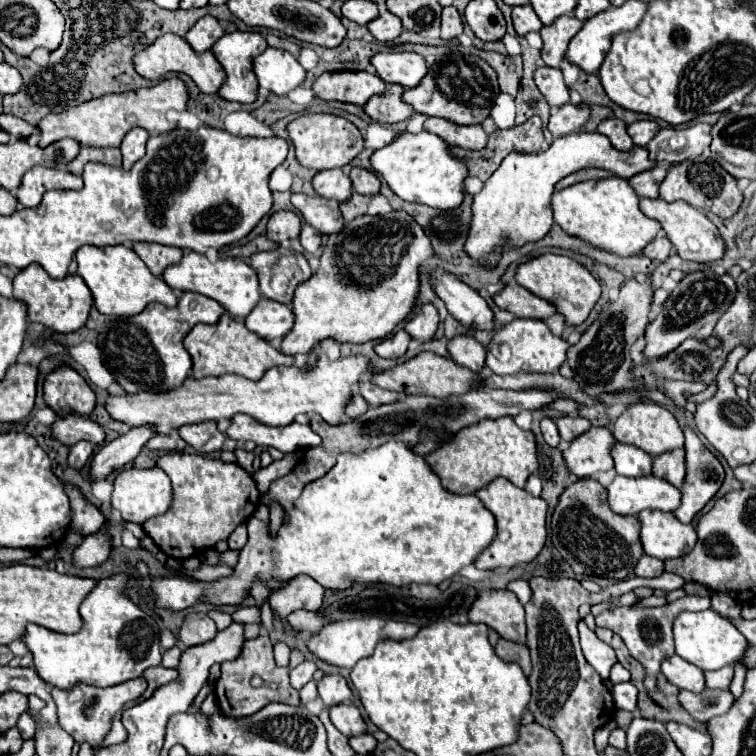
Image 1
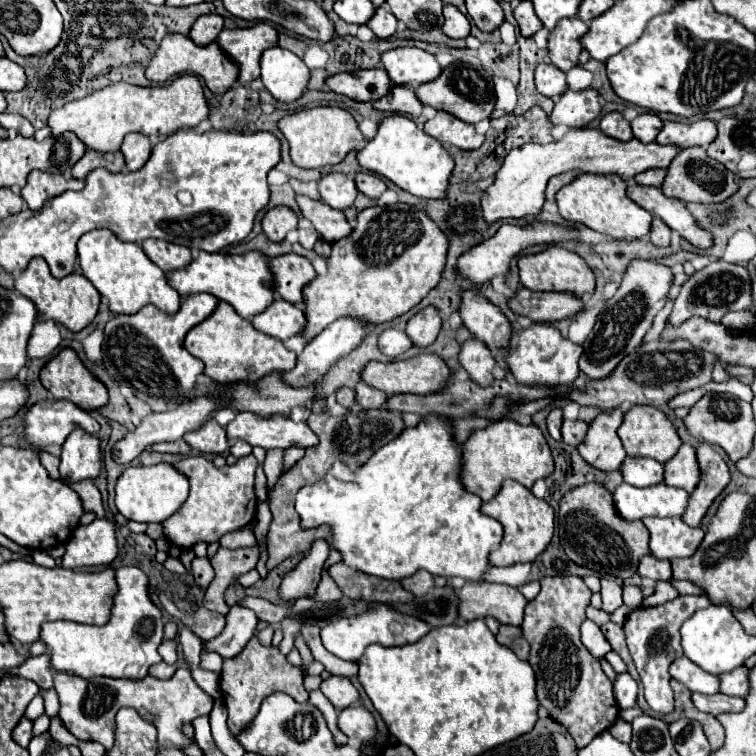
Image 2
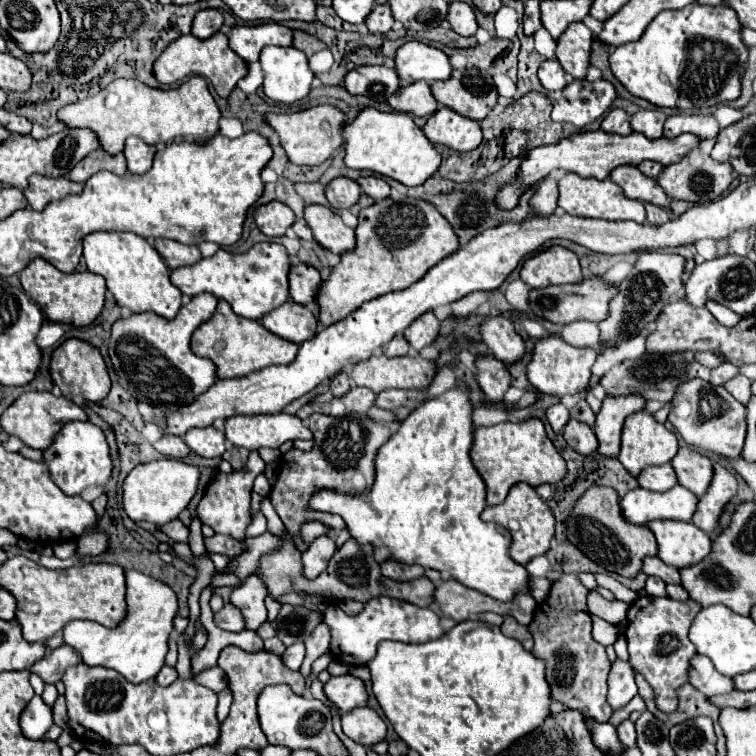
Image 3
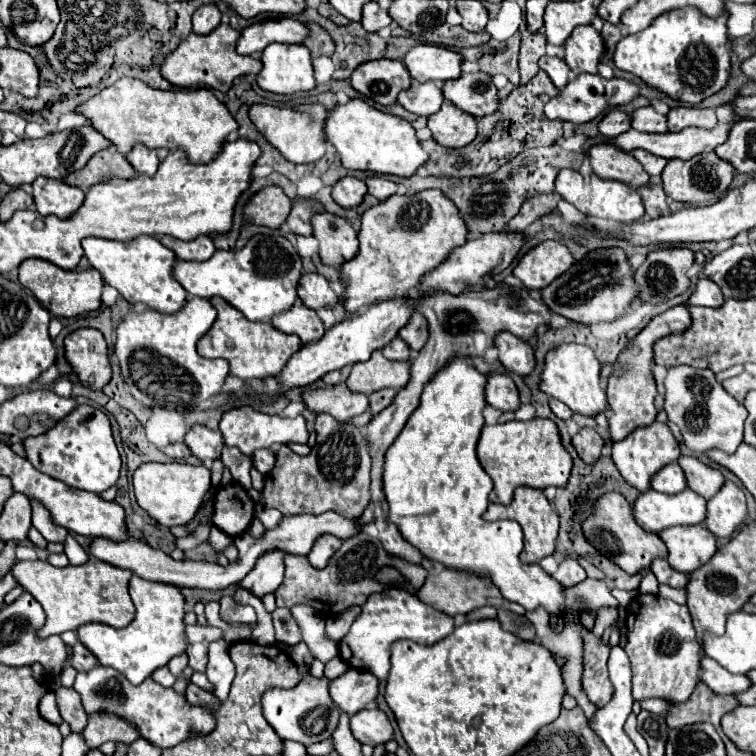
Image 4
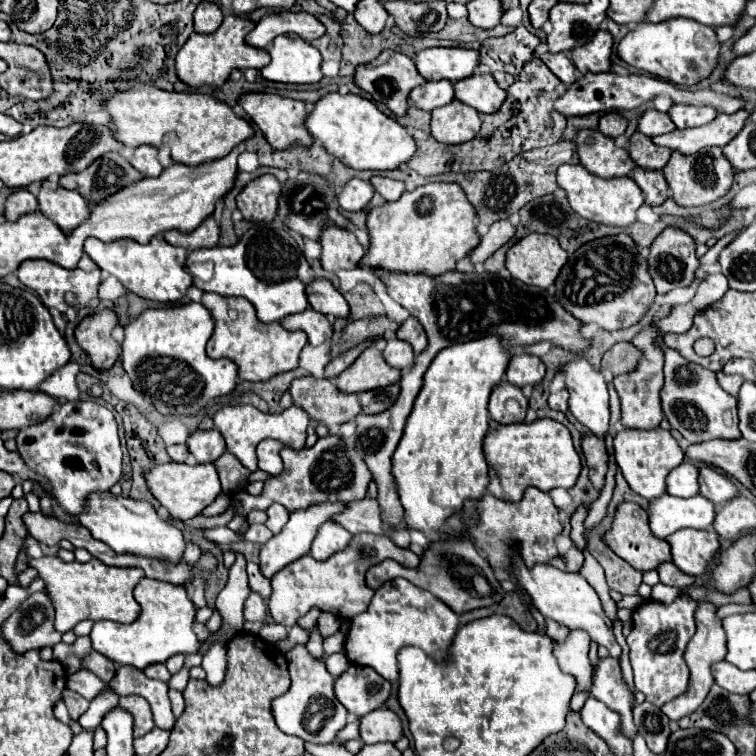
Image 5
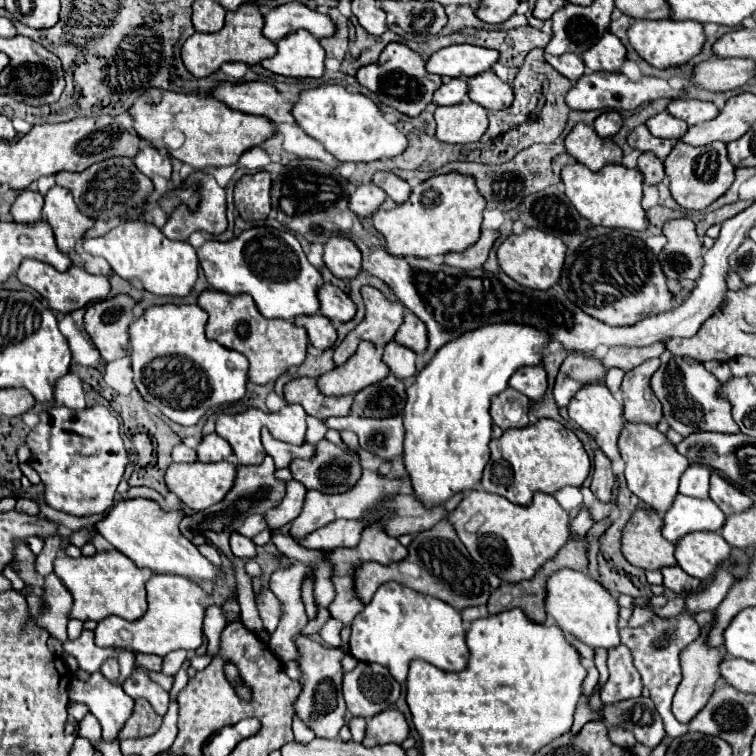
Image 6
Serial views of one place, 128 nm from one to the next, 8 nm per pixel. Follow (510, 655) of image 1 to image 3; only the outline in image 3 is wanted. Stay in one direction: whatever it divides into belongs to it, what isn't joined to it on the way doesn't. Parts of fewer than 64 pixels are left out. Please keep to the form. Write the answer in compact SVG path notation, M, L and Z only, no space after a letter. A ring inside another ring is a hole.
M506 616L506 618L504 618L504 624L500 626L500 630L502 630L502 634L504 634L504 636L518 640L526 650L530 650L530 648L532 648L532 636L530 636L528 628L526 628L526 626L522 626L522 624L518 624L514 618Z

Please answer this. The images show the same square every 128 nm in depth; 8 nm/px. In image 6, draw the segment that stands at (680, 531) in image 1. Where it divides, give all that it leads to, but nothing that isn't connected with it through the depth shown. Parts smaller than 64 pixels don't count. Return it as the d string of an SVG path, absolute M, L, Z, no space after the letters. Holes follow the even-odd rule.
M690 532L676 542L678 566L700 580L712 576L718 562L726 558L730 558L730 546L718 532Z

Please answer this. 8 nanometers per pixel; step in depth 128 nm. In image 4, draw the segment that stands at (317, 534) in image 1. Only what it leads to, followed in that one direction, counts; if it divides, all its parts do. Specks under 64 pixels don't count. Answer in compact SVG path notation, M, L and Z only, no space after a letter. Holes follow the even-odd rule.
M460 358L460 360L454 360L452 364L448 364L448 368L444 368L442 372L438 372L434 378L432 378L432 384L428 384L428 388L424 388L422 392L422 398L420 398L420 406L412 412L412 416L408 418L406 426L402 428L402 432L398 434L398 438L394 440L394 444L388 448L386 456L384 456L384 472L382 472L382 490L384 490L384 496L386 496L386 502L388 502L388 518L398 526L398 532L402 534L402 538L406 542L410 542L416 550L420 550L420 554L432 562L440 562L442 566L446 568L452 568L452 570L458 570L458 572L468 572L468 574L476 574L476 576L482 576L482 578L490 578L492 584L502 592L502 596L510 602L518 602L520 606L524 606L526 610L534 610L538 606L546 608L552 616L560 616L566 608L566 602L564 602L564 588L552 578L548 576L538 564L522 564L520 562L520 552L522 552L522 528L516 524L516 522L484 522L482 520L482 514L486 512L486 504L488 504L488 494L492 490L492 478L484 472L484 468L480 466L478 458L476 458L476 442L478 442L478 436L480 436L480 430L484 426L484 418L482 418L482 408L486 404L484 400L484 384L486 384L486 376L480 374L474 366L468 364L468 358Z

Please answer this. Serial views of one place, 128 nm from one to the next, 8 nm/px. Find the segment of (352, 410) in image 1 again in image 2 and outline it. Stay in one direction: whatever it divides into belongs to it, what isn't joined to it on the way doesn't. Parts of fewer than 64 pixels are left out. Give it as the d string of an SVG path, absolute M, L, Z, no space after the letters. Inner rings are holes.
M340 388L340 390L336 392L336 400L338 400L340 406L350 408L350 406L356 404L356 394L354 394L354 390L350 390L350 388Z

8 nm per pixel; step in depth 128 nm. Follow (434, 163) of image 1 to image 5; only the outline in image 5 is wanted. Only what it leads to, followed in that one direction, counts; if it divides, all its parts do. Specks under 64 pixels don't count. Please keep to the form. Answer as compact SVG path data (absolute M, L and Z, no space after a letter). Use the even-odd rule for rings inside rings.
M326 94L308 114L306 128L328 150L328 154L338 156L342 164L354 170L396 170L398 166L410 162L416 152L410 130L380 112L370 100L354 94Z

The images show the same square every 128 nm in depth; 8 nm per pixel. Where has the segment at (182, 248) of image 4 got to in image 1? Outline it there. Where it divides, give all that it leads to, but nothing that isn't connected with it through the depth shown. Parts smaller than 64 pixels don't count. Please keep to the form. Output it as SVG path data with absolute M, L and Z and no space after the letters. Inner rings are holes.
M134 242L132 250L142 258L142 262L148 266L148 270L154 276L160 276L164 268L180 262L182 250L172 248L172 246L162 246L162 244L148 244L148 242Z

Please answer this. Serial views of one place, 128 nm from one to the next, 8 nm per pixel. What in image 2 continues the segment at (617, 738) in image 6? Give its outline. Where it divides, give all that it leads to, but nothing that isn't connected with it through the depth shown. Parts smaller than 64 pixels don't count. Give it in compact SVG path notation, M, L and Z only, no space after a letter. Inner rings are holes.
M580 576L540 578L540 586L542 590L528 602L522 622L522 634L532 646L530 666L536 672L538 704L548 710L552 720L570 732L576 748L584 748L594 736L610 728L620 712L612 694L612 684L602 672L600 662L580 642L580 624L586 620L584 610L592 592Z

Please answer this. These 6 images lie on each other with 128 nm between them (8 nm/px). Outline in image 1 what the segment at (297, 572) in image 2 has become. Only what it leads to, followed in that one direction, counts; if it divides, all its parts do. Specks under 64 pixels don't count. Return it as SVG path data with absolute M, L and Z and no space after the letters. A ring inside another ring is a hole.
M296 576L292 584L280 588L280 592L272 592L268 596L268 604L274 616L284 620L294 610L318 610L322 606L324 588L316 584L310 576Z

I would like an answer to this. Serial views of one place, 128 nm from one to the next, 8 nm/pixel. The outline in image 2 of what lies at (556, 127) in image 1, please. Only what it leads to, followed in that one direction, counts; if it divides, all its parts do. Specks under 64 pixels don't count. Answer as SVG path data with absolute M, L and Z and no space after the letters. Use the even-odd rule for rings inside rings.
M586 88L580 92L566 90L550 114L552 124L566 124L570 128L584 128L600 114L600 96L596 90Z

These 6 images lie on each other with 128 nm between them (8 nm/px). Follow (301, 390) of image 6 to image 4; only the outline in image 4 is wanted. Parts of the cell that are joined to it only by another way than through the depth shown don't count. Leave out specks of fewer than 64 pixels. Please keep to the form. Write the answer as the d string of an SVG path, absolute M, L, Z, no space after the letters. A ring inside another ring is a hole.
M338 384L336 388L306 390L304 402L312 412L326 412L342 422L368 410L368 396L362 392L348 390L346 384Z

